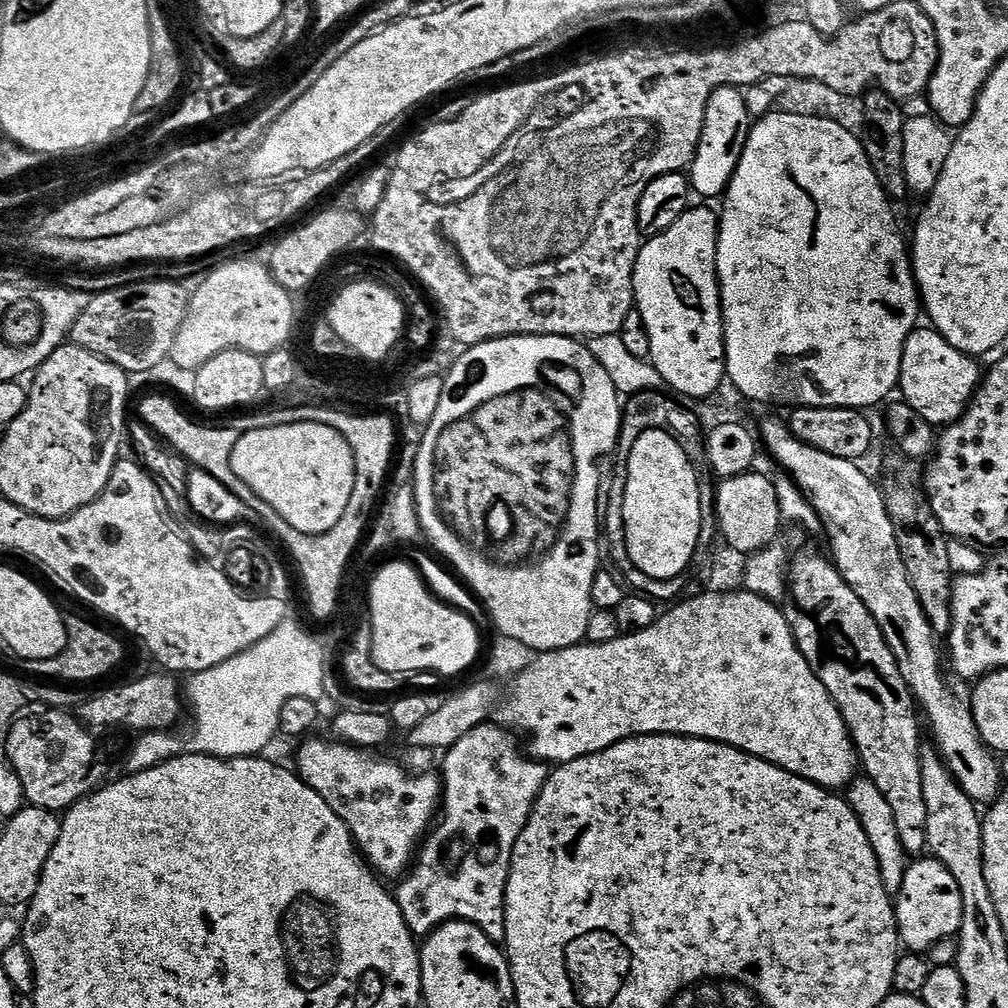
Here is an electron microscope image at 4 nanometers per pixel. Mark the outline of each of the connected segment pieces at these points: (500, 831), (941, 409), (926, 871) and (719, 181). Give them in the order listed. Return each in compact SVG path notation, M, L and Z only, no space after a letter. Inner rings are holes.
M485 722L470 730L470 734L458 738L458 742L454 742L454 746L443 753L442 812L448 815L453 830L464 835L464 844L468 849L453 872L446 872L436 865L440 860L438 849L428 848L424 853L421 851L418 856L421 864L417 863L399 881L401 884L394 888L396 905L400 907L402 918L412 931L413 937L429 936L440 924L447 924L449 920L462 920L465 924L481 928L492 940L500 942L504 939L504 899L512 865L512 851L526 826L528 816L532 813L533 804L540 797L540 791L550 771L549 765L529 758L522 748L520 753L520 748L512 736L515 735L499 723Z
M918 326L904 342L900 362L898 392L926 423L933 426L955 424L964 414L969 400L976 394L982 368L971 356L954 350L931 326ZM940 424L940 425L939 425Z
M924 858L913 859L916 861L905 867L904 881L894 896L898 940L912 954L927 953L936 943L955 937L962 926L962 894L958 882L954 882L954 874L946 870L941 860L920 859Z
M719 88L710 94L704 110L702 132L698 142L698 150L690 160L690 188L706 199L712 200L723 197L728 191L728 183L744 149L744 143L748 141L750 117L744 105L744 93L738 88Z

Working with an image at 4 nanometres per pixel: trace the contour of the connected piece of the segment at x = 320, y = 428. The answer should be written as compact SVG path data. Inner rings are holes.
M294 422L293 425L270 426L268 429L250 430L240 434L237 438L237 444L234 446L232 457L229 460L229 466L232 468L233 477L237 481L240 479L252 491L251 495L253 497L268 503L291 528L300 531L305 536L322 535L331 530L332 527L337 526L338 520L346 513L346 506L350 503L350 496L355 486L355 464L350 446L334 429L324 425L316 425L314 422Z

